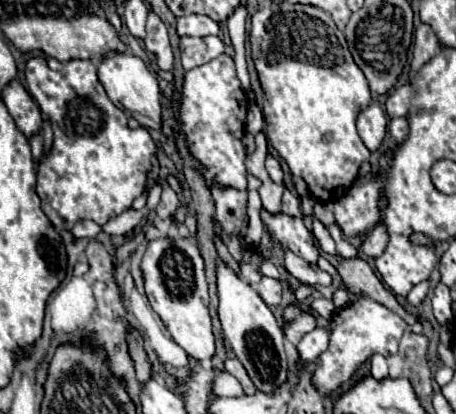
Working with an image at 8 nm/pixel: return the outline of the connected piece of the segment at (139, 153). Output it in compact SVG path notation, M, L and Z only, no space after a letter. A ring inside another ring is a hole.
M29 58L25 78L29 94L53 124L53 146L41 156L37 166L37 194L41 198L41 208L55 230L71 230L77 220L93 220L103 226L129 210L133 200L145 190L151 156L157 152L149 130L131 130L127 126L127 114L107 98L107 92L97 78L97 66L91 60L71 60L63 70L55 72L47 66L45 58Z

